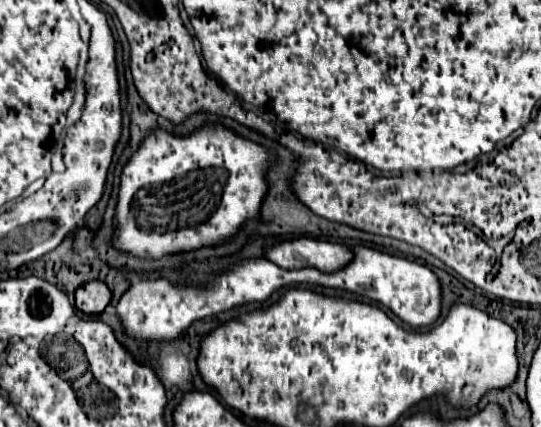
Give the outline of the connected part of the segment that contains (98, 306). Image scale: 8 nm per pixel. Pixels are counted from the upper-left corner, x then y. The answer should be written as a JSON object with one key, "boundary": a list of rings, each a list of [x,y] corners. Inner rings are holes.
{"boundary":[[[92,280],[76,290],[76,308],[86,314],[100,314],[110,304],[112,292],[102,280]]]}

